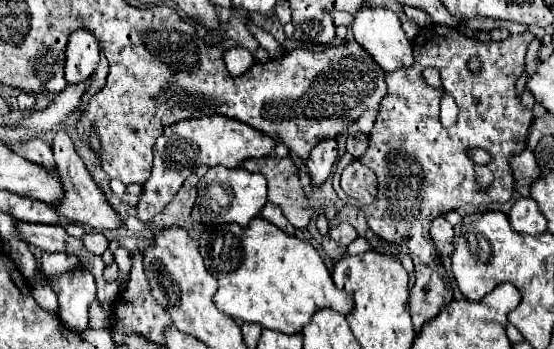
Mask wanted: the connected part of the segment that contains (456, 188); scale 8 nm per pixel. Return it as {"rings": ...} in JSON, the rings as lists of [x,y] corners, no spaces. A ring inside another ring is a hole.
{"rings":[[[436,26],[424,28],[414,38],[414,64],[408,68],[400,68],[386,74],[388,84],[388,96],[382,100],[382,106],[378,110],[374,128],[370,132],[370,146],[362,158],[358,158],[364,166],[372,168],[378,176],[378,196],[374,204],[362,206],[366,214],[366,222],[370,230],[386,238],[390,242],[398,242],[408,246],[410,256],[414,260],[416,268],[416,284],[410,290],[410,314],[414,322],[414,330],[418,332],[422,324],[430,318],[434,318],[450,300],[450,280],[446,278],[444,266],[440,264],[440,256],[434,250],[434,242],[430,242],[430,226],[434,218],[440,214],[446,214],[450,210],[456,210],[465,204],[472,204],[476,207],[482,202],[508,202],[514,192],[514,178],[510,174],[510,154],[518,154],[526,148],[526,138],[530,124],[534,120],[534,112],[526,106],[522,106],[518,94],[516,94],[516,80],[524,72],[524,56],[528,50],[528,44],[534,40],[530,32],[524,34],[512,34],[508,40],[502,42],[478,42],[474,38],[464,36],[456,28],[448,26]],[[472,58],[478,58],[482,62],[480,72],[472,72],[468,68],[468,62]],[[426,66],[434,66],[440,70],[442,76],[442,88],[434,90],[424,84],[422,70]],[[444,94],[450,94],[456,104],[460,106],[458,120],[452,128],[444,130],[440,124],[440,100]],[[466,148],[484,148],[490,152],[492,160],[486,166],[474,164]]]}

